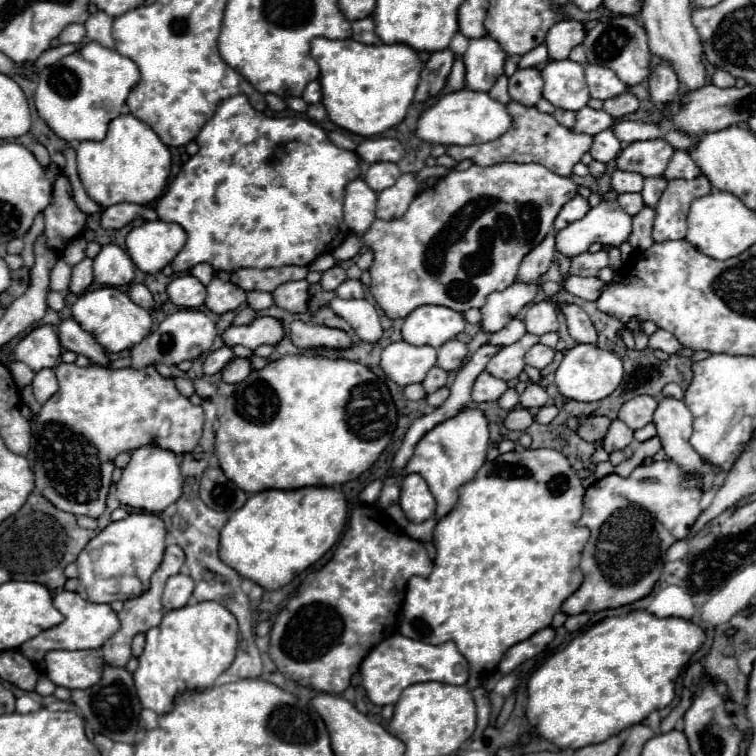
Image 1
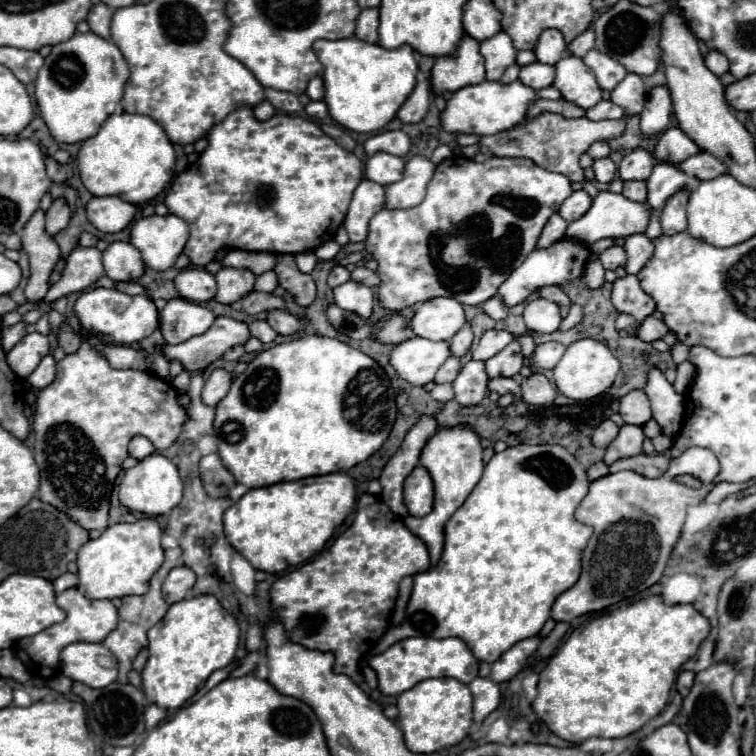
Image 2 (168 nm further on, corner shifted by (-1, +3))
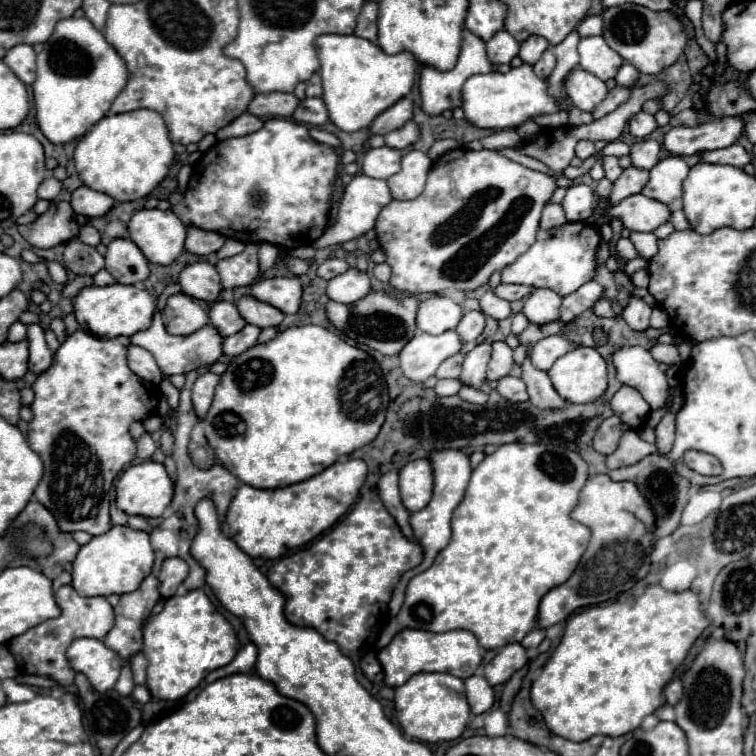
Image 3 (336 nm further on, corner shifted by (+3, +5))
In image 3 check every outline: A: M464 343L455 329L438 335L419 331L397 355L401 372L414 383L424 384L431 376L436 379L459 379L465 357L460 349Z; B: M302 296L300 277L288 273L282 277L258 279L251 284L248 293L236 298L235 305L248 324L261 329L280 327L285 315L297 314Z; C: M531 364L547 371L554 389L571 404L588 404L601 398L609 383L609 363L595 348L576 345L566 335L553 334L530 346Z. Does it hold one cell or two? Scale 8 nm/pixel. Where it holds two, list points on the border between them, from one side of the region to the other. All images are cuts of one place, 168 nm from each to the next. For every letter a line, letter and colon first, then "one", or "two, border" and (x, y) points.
A: two, border (459, 353), (450, 355), (437, 368), (435, 375)
B: two, border (248, 292), (251, 296), (277, 307), (285, 314)
C: two, border (577, 346), (564, 353), (547, 371)

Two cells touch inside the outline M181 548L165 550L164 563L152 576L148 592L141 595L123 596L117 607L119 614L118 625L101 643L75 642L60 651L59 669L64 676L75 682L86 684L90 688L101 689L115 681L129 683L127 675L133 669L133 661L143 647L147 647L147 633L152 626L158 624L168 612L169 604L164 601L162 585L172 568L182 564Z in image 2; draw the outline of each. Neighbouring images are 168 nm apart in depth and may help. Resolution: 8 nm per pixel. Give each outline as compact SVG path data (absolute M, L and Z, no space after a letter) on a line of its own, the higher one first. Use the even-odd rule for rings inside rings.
M176 547L165 550L164 563L152 576L148 592L142 593L141 595L123 596L121 604L117 607L119 614L118 625L116 629L108 634L108 637L103 640L101 644L104 644L104 646L114 654L118 665L117 681L122 684L129 683L127 675L129 671L133 669L134 658L136 658L140 649L147 647L148 630L150 630L152 626L155 626L155 624L158 624L159 620L162 620L163 616L168 612L169 604L164 601L162 585L168 573L170 573L170 570L182 564L181 556L181 548Z
M75 642L60 651L59 669L64 676L90 688L101 689L117 681L117 660L101 643Z

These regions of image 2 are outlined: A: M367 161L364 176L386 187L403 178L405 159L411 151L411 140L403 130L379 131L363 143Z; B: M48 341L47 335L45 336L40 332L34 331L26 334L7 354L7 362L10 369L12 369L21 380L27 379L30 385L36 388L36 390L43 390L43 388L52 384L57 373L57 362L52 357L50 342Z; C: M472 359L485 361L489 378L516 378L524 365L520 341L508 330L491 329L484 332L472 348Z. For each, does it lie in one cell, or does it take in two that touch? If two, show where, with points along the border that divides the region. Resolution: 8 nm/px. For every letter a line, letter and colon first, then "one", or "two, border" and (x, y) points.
A: two, border (368, 157), (378, 151), (385, 151), (405, 158)
B: two, border (50, 354), (48, 353), (37, 364), (27, 376), (27, 379)
C: two, border (515, 338), (500, 350), (485, 361)

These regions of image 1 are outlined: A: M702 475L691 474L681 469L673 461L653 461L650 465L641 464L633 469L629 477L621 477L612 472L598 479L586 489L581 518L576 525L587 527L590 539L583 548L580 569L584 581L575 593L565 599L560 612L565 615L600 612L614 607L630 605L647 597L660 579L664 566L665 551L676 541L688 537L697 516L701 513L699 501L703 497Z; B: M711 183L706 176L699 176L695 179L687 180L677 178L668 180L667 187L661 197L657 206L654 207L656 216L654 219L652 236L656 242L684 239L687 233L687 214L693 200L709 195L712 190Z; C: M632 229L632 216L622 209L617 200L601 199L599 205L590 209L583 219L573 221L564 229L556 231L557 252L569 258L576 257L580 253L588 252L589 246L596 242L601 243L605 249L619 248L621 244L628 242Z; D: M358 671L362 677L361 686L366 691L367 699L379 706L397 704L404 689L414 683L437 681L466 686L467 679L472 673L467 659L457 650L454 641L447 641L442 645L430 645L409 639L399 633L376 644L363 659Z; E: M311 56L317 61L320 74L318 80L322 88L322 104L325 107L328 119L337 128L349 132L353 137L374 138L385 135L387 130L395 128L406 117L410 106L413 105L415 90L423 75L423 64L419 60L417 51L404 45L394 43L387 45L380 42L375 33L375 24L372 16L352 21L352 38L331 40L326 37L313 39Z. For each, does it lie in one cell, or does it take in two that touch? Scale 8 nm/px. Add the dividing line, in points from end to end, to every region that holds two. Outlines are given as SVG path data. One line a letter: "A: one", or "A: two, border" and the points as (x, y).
A: one
B: one
C: one
D: one
E: two, border (352, 39), (366, 44), (380, 43)

